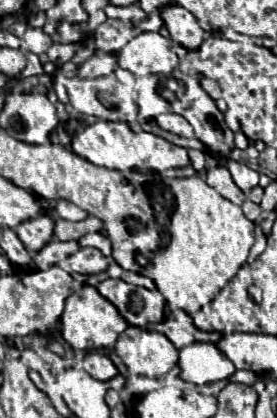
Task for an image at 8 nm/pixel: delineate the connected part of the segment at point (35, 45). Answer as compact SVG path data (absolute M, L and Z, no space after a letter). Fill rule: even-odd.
M33 27L27 29L25 41L27 41L27 47L29 47L35 55L43 55L43 53L47 53L49 45L53 43L53 39L51 39L49 35L45 35L41 29L33 29Z

